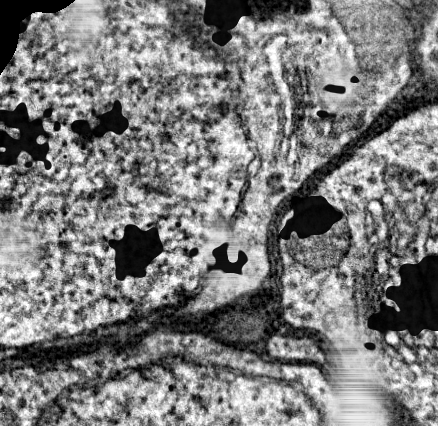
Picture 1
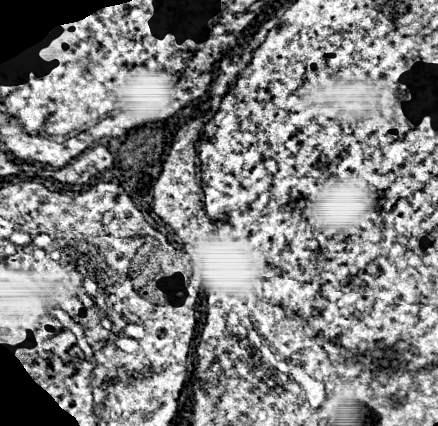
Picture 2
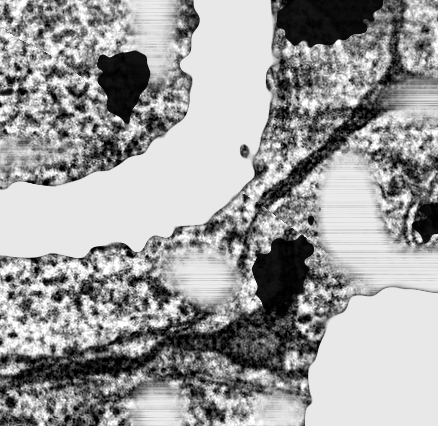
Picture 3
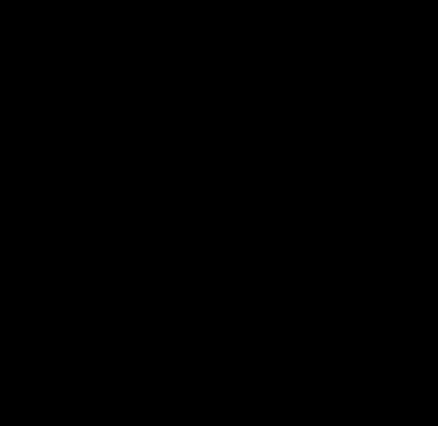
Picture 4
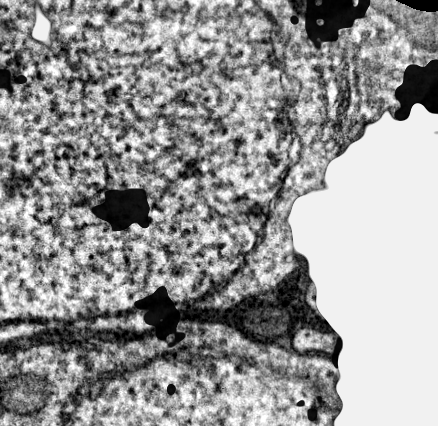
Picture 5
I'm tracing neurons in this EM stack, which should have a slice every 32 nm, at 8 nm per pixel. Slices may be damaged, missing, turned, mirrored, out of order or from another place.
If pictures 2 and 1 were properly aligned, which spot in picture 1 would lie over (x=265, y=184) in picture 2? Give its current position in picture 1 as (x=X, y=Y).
(x=166, y=223)

